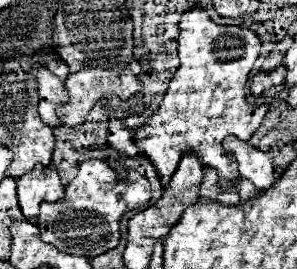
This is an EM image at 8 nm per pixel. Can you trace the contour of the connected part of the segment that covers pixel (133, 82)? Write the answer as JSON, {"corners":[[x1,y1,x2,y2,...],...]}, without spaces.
{"corners":[[83,67,77,73,69,73,67,81,65,81,65,89,69,91,69,103,63,103,61,107,57,107,57,117,63,125,81,125,89,113,89,109,93,107,95,101,99,101,101,97,109,97,109,95,117,95,121,99,131,97,133,93,137,93,141,89,139,79,129,71,129,69,101,69,101,67]]}

